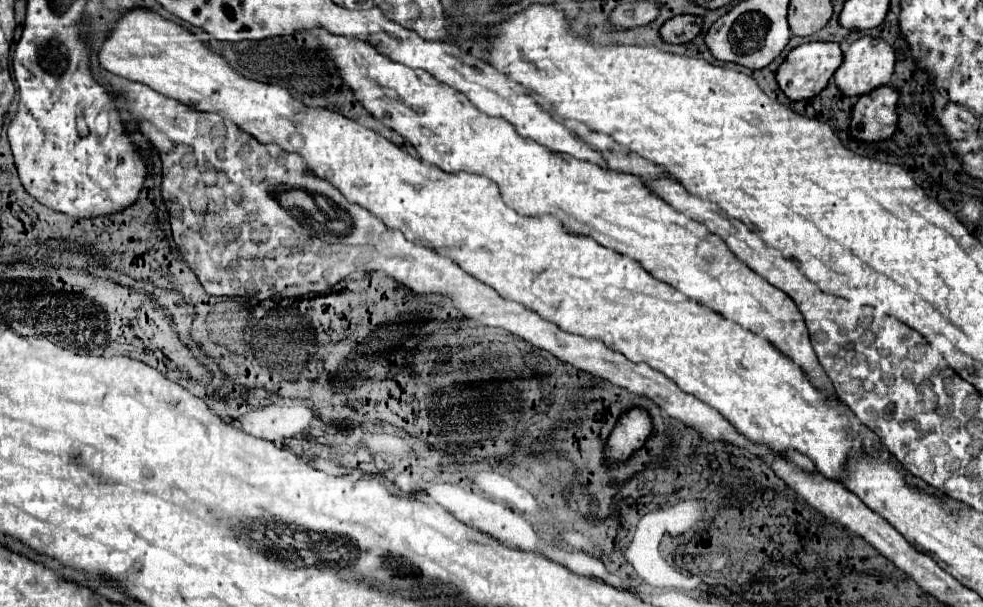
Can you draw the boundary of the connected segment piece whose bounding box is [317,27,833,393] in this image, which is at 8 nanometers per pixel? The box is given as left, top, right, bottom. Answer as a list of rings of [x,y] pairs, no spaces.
[[[317,29],[317,41],[321,49],[325,51],[327,59],[333,61],[339,69],[341,79],[349,89],[353,91],[355,99],[383,125],[403,135],[419,153],[419,157],[425,163],[433,163],[445,171],[465,171],[475,175],[485,175],[491,181],[495,181],[505,197],[505,203],[515,209],[521,215],[555,215],[567,229],[573,233],[587,235],[595,239],[599,245],[609,247],[621,255],[627,255],[631,259],[637,259],[655,279],[669,283],[683,295],[697,299],[699,303],[711,307],[713,311],[721,313],[723,317],[735,321],[737,325],[757,333],[759,337],[771,341],[781,349],[787,357],[793,357],[809,377],[813,377],[815,385],[821,385],[821,389],[829,389],[833,393],[831,381],[825,377],[825,371],[821,369],[811,341],[805,327],[805,321],[797,309],[797,305],[791,301],[789,295],[767,283],[763,277],[753,273],[747,265],[741,265],[733,253],[729,253],[725,241],[721,237],[709,233],[705,225],[685,217],[683,213],[675,211],[671,205],[663,203],[657,195],[649,193],[637,177],[629,173],[617,173],[603,169],[591,161],[575,159],[567,153],[551,151],[545,145],[539,145],[533,139],[525,139],[517,133],[517,129],[501,119],[501,117],[489,117],[481,113],[461,91],[437,81],[429,71],[425,69],[411,69],[403,63],[397,63],[383,55],[373,43],[355,39],[355,37],[343,37],[333,35],[327,29]]]

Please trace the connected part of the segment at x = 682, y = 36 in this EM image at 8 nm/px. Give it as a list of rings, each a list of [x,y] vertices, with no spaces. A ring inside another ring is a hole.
[[[677,15],[661,27],[661,37],[669,43],[687,43],[703,29],[703,17],[699,15]]]

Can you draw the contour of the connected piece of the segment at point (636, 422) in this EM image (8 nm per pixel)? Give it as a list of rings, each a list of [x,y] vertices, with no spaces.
[[[631,409],[621,415],[617,427],[607,441],[605,455],[611,461],[623,461],[643,447],[645,439],[651,433],[651,419],[643,409]]]

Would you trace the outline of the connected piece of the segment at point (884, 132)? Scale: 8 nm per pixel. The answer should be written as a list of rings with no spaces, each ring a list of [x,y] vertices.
[[[881,85],[861,95],[853,107],[851,137],[861,141],[883,141],[893,137],[899,121],[897,101],[899,91],[891,85]]]

